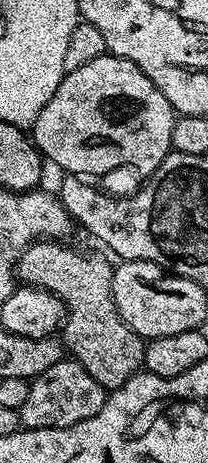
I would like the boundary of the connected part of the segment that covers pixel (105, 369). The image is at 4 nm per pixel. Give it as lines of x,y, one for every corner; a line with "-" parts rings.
36,240
22,251
16,276
23,285
48,290
64,302
66,323
60,329
60,339
65,351
84,366
102,388
119,388
138,375
143,367
147,341
120,318
112,298
114,268
104,257
77,252
66,242

